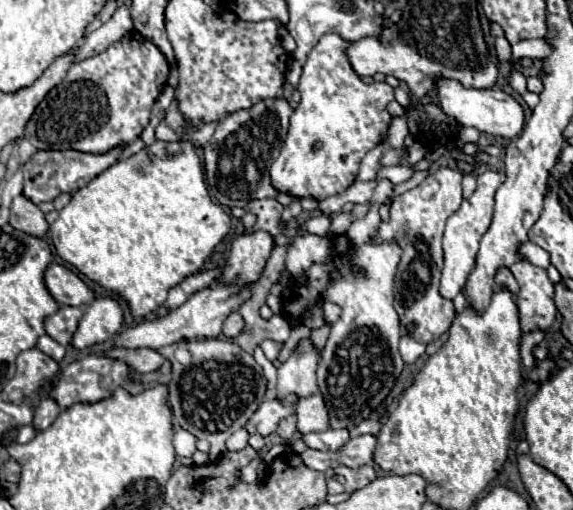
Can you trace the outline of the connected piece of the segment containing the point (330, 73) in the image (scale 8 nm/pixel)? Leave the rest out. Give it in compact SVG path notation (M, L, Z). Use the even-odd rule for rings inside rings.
M326 34L320 38L320 42L310 50L308 60L304 64L298 92L302 96L298 108L292 112L290 118L290 130L288 138L284 140L284 146L280 150L280 156L274 160L270 166L270 176L272 176L272 186L278 192L286 192L296 198L314 198L314 200L324 200L334 194L342 194L358 174L358 166L372 150L372 146L378 146L384 142L388 136L388 126L392 122L392 116L388 114L386 106L394 100L394 88L388 86L386 82L372 82L364 84L360 76L352 70L344 48L348 42L344 42L338 34ZM316 142L322 142L322 148L314 148Z

